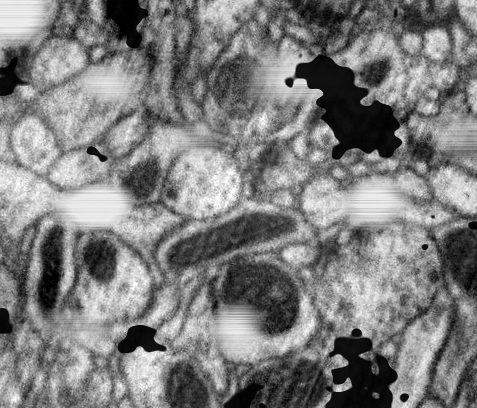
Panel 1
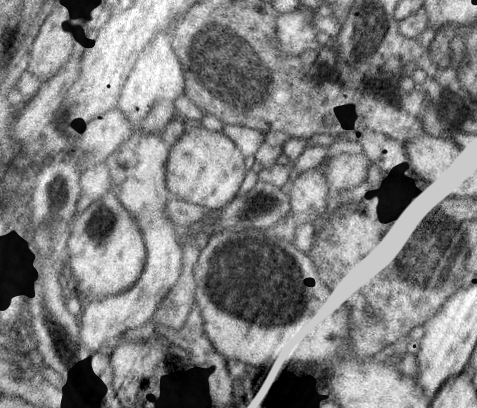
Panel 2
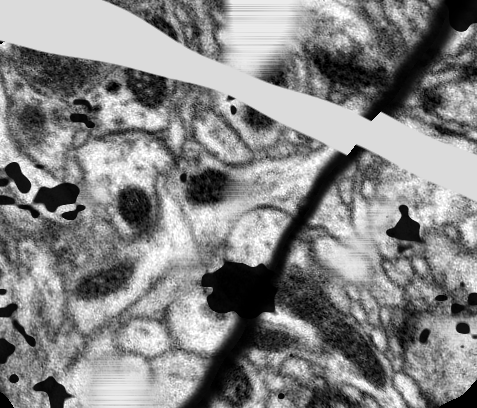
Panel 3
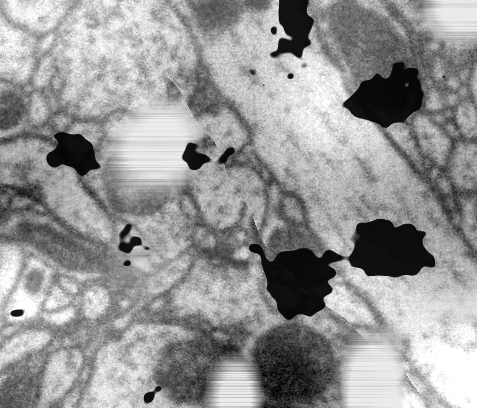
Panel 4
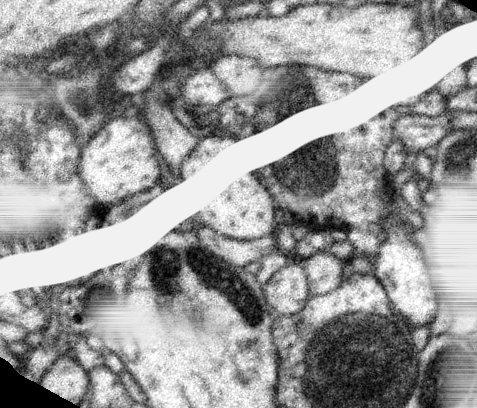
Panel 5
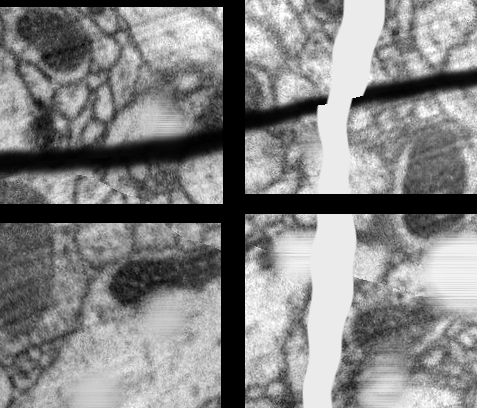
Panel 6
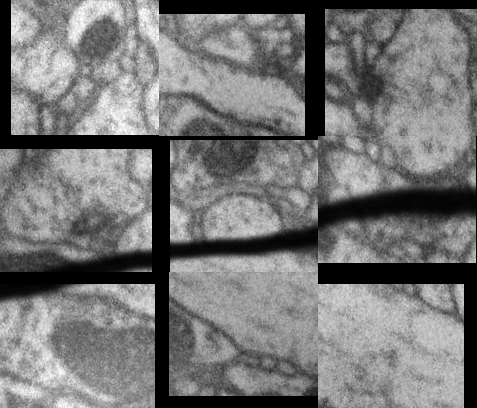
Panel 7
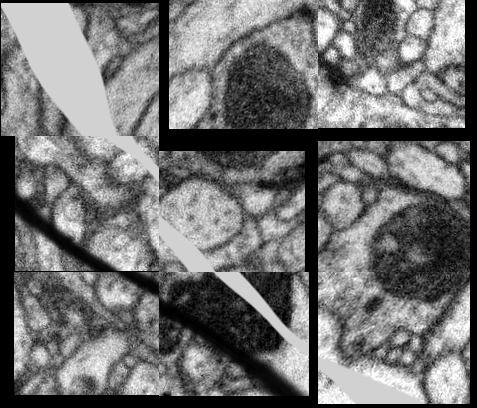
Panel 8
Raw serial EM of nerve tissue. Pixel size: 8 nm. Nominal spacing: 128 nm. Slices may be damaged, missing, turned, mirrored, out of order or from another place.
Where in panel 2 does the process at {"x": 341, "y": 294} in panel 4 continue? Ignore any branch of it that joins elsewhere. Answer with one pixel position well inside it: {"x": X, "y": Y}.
{"x": 310, "y": 192}

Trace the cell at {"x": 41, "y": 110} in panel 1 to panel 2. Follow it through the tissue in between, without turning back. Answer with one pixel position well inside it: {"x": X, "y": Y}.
{"x": 112, "y": 57}

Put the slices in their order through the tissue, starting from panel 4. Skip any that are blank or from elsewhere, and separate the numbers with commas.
4, 7, 6, 5, 8, 2, 1, 3

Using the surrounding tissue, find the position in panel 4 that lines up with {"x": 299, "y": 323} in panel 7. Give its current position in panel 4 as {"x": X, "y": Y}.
{"x": 405, "y": 217}

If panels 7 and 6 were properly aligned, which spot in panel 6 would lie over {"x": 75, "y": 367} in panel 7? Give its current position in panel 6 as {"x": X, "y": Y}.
{"x": 450, "y": 313}

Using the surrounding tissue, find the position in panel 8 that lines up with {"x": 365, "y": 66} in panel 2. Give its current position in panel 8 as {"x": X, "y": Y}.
{"x": 372, "y": 81}

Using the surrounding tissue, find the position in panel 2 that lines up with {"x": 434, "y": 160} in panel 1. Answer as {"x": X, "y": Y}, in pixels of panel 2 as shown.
{"x": 427, "y": 140}

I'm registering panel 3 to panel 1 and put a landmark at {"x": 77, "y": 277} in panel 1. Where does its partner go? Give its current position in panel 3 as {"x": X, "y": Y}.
{"x": 116, "y": 220}

